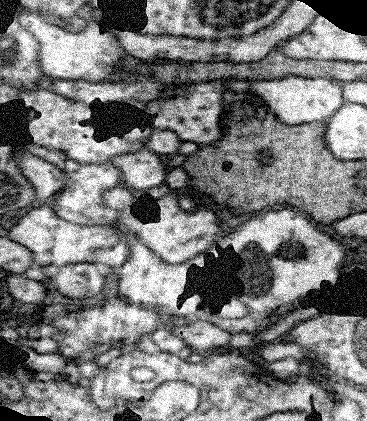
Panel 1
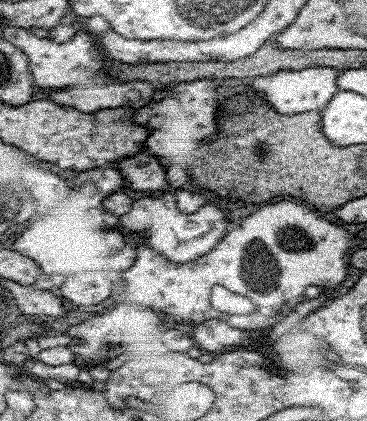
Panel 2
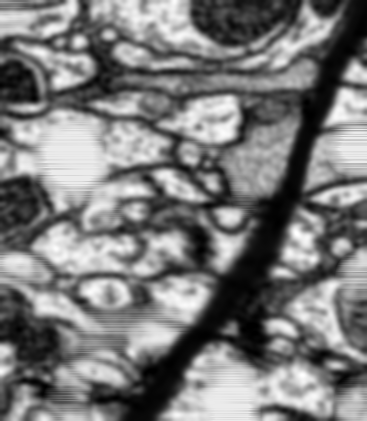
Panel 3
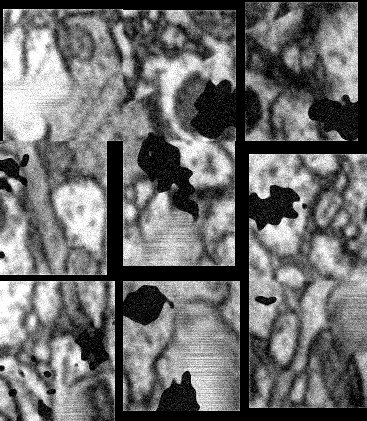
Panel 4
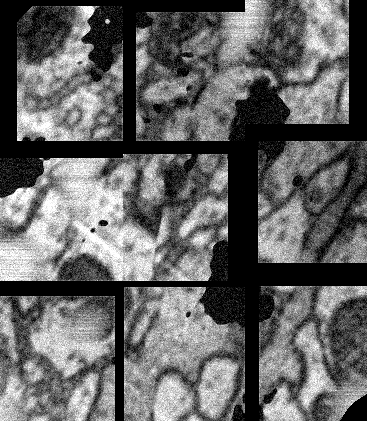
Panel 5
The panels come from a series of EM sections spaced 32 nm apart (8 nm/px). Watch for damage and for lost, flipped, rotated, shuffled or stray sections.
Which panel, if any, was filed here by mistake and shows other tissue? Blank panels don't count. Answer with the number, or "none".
none

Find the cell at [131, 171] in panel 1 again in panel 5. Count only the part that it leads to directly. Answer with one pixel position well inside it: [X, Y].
[209, 210]

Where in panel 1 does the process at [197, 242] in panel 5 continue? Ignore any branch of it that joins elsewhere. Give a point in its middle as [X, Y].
[176, 178]

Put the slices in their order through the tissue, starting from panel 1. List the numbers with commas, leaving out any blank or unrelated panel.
1, 2, 3, 4, 5

